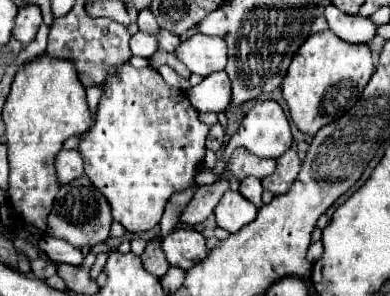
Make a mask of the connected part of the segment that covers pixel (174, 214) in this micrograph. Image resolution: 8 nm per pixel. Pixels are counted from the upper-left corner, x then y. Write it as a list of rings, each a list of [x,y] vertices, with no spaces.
[[[185,190],[185,194],[173,194],[173,198],[167,202],[165,206],[165,214],[163,214],[163,220],[161,220],[161,234],[155,238],[157,242],[161,242],[175,226],[177,226],[177,220],[179,220],[179,214],[181,210],[187,206],[187,202],[191,200],[195,190]]]

